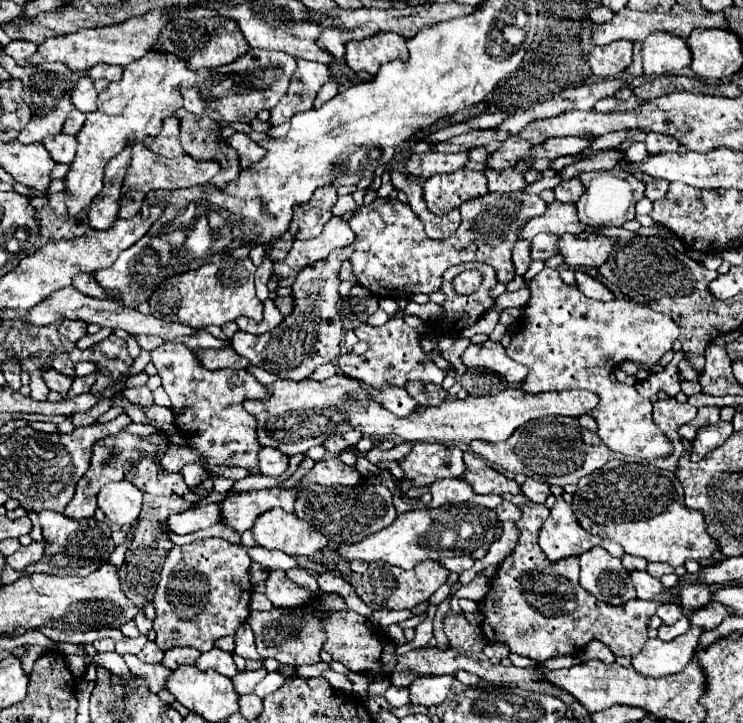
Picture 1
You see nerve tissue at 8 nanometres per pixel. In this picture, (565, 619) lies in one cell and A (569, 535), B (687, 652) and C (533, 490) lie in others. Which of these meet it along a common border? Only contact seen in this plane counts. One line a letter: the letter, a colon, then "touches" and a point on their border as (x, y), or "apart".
A: touches (544, 551)
B: touches (640, 649)
C: touches (537, 502)

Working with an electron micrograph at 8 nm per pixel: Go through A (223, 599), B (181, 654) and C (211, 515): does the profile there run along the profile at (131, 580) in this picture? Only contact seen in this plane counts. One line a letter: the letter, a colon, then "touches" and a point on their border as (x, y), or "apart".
A: touches (160, 571)
B: apart
C: touches (178, 513)

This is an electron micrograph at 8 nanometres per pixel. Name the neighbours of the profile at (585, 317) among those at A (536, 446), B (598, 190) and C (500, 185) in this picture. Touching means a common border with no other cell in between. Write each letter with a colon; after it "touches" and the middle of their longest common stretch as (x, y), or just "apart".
A: touches (603, 442)
B: apart
C: apart

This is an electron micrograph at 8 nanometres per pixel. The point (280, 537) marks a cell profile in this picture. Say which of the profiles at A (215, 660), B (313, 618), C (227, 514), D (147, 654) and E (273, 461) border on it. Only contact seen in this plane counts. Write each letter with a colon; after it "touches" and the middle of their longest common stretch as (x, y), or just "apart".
A: apart
B: apart
C: touches (267, 511)
D: apart
E: apart

